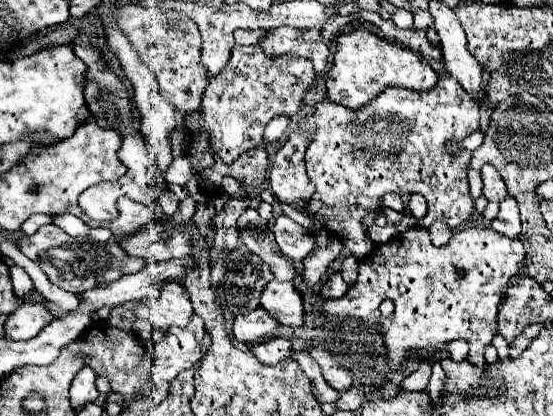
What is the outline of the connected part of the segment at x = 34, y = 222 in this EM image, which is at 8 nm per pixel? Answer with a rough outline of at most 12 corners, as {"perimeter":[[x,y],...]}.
{"perimeter":[[31,216],[21,226],[28,236],[40,226],[52,224],[52,216]]}

